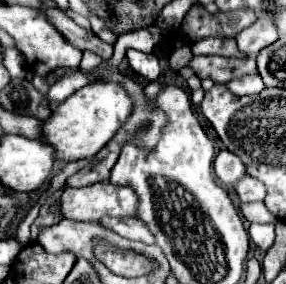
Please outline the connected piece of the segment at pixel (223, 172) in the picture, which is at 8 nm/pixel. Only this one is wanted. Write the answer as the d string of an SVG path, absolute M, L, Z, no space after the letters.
M222 149L216 159L214 159L214 171L216 171L216 177L222 185L226 185L230 189L230 185L234 185L238 179L242 179L246 175L246 169L244 169L244 163L240 161L238 155L234 155L232 151L228 149Z

